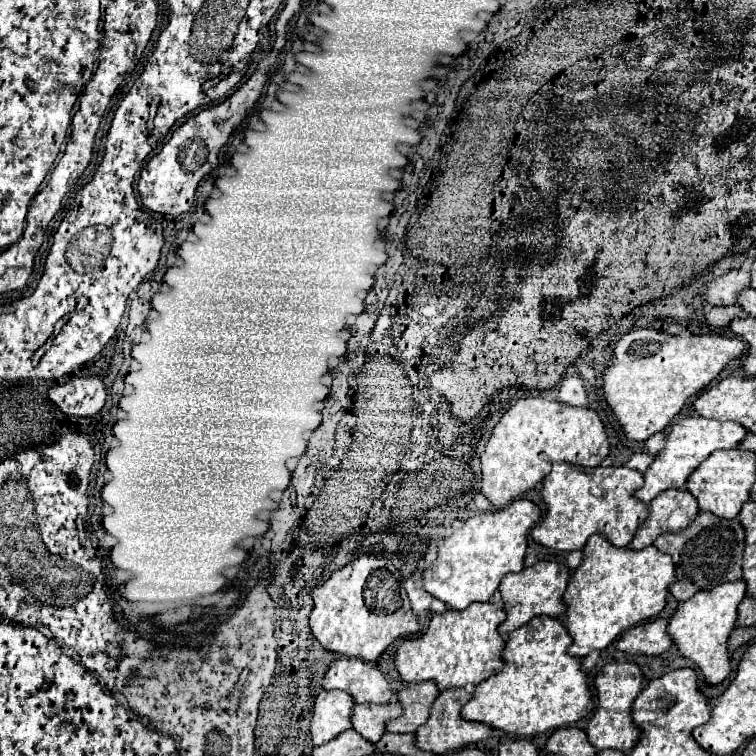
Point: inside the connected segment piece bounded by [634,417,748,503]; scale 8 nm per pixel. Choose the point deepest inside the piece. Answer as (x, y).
(691, 440)

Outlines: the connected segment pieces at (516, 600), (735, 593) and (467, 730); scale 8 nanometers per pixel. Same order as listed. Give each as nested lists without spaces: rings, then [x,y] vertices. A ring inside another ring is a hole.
[[[538,561],[536,565],[526,567],[520,573],[508,573],[500,583],[500,593],[506,609],[506,621],[500,625],[500,633],[510,633],[536,615],[562,617],[568,609],[568,605],[564,603],[564,591],[570,581],[570,575],[572,571],[564,563],[556,561]]]
[[[742,579],[728,581],[724,585],[714,587],[712,591],[700,591],[688,601],[680,603],[676,615],[670,619],[670,635],[680,649],[680,653],[694,663],[698,663],[702,675],[712,685],[724,681],[730,675],[730,651],[728,639],[736,627],[738,605],[746,597],[746,583]]]
[[[458,687],[458,689],[446,689],[438,695],[438,699],[434,701],[432,705],[432,711],[430,711],[430,719],[420,727],[416,729],[416,745],[424,751],[432,751],[432,753],[438,753],[438,755],[446,755],[446,753],[452,753],[452,751],[458,751],[470,743],[478,743],[478,741],[484,741],[492,735],[496,737],[504,737],[504,733],[500,729],[492,729],[490,725],[486,723],[478,723],[478,721],[466,721],[462,719],[462,707],[472,699],[472,693],[468,693],[466,689]]]

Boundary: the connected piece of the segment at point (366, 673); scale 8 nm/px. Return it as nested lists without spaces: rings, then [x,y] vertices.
[[[336,659],[324,675],[324,689],[342,689],[352,693],[356,703],[388,703],[394,695],[374,663],[362,659]]]

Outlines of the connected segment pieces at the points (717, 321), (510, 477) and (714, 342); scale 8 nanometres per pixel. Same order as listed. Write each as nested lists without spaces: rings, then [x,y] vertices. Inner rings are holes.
[[[728,305],[728,307],[710,307],[706,311],[706,321],[712,327],[726,327],[734,317],[748,317],[748,313],[744,309],[740,309],[740,305]]]
[[[524,397],[512,405],[494,427],[490,441],[480,457],[482,485],[480,491],[494,507],[506,507],[522,493],[534,489],[552,469],[554,463],[576,463],[584,467],[598,467],[610,453],[608,433],[604,433],[602,419],[590,407],[572,407],[560,401],[542,397]]]
[[[644,327],[626,333],[614,347],[614,361],[604,371],[604,395],[612,411],[616,413],[622,429],[626,431],[628,439],[646,441],[658,431],[664,431],[670,421],[680,413],[688,397],[702,391],[718,373],[736,357],[744,353],[744,343],[736,337],[722,337],[722,335],[668,335],[660,329]]]

